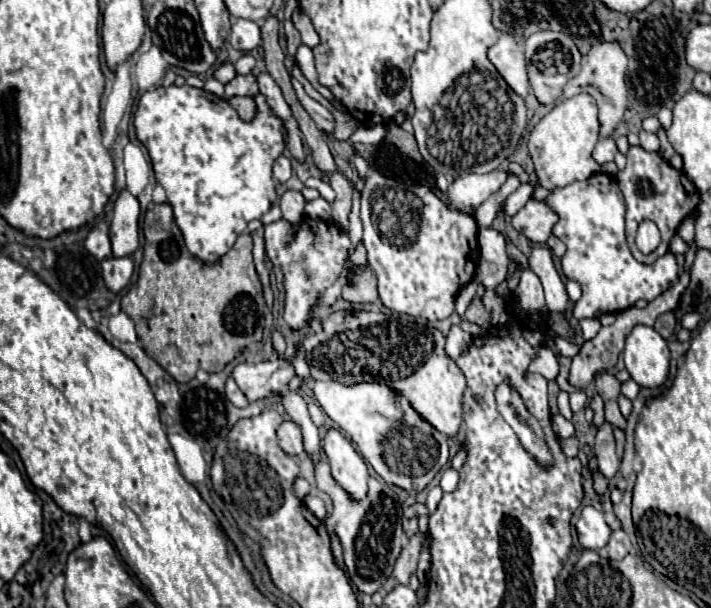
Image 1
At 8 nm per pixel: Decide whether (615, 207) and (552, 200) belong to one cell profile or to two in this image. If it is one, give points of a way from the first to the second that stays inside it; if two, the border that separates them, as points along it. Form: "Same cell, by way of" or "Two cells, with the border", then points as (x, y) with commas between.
Same cell, by way of (590, 213)

